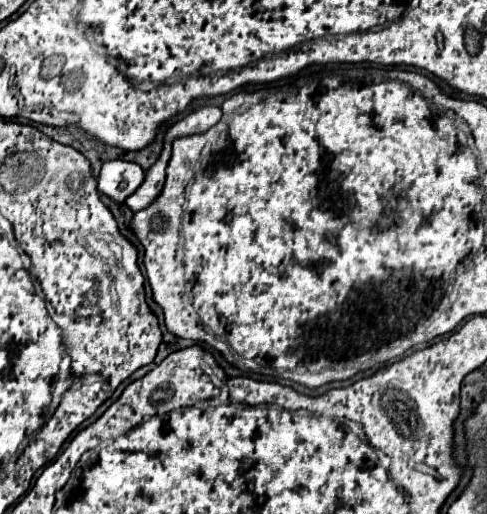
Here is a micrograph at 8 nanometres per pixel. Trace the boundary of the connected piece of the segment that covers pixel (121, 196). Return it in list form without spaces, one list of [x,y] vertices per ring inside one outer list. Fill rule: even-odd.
[[[123,159],[105,161],[97,177],[97,189],[109,199],[123,203],[143,183],[143,177],[145,173],[137,163]]]

